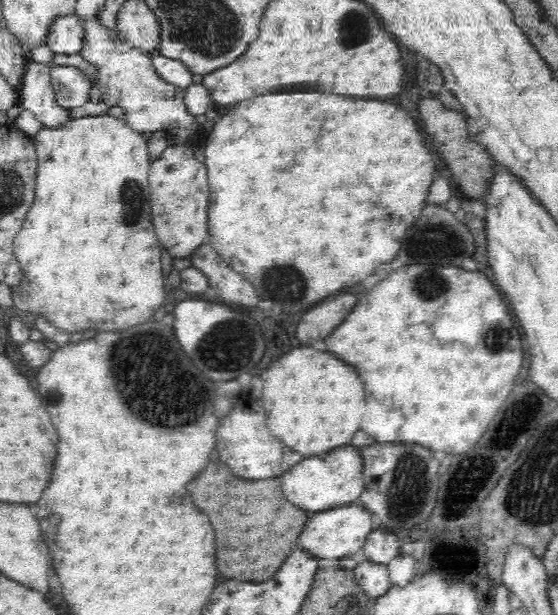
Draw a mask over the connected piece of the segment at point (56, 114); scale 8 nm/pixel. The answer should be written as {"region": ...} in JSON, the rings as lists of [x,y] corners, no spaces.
{"region":[[[29,62],[21,88],[22,109],[28,110],[47,130],[63,130],[77,118],[57,102],[48,70],[49,66]]]}

